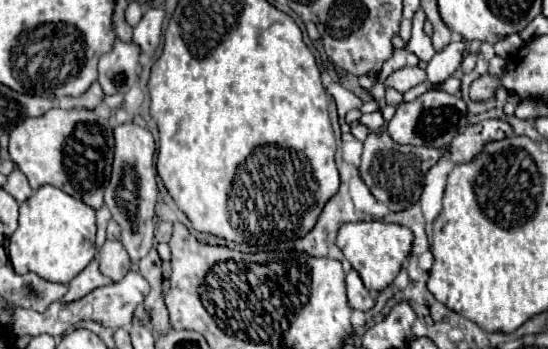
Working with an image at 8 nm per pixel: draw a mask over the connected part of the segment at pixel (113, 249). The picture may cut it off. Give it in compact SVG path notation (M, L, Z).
M107 240L97 256L99 256L101 272L105 276L109 276L113 282L123 280L125 274L131 268L129 256L127 256L127 252L125 252L125 248L123 248L123 244L119 240Z

